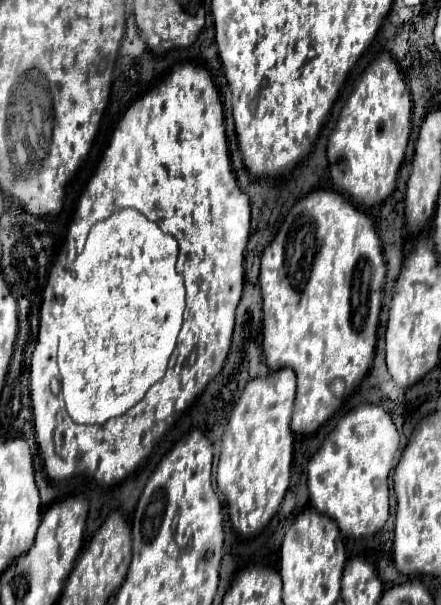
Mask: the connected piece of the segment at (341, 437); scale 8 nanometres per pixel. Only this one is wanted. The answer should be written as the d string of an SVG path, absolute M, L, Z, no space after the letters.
M360 403L354 407L338 421L334 431L326 435L308 463L312 507L332 517L344 535L366 537L380 531L390 515L388 475L394 469L392 459L398 443L398 429L382 405Z

